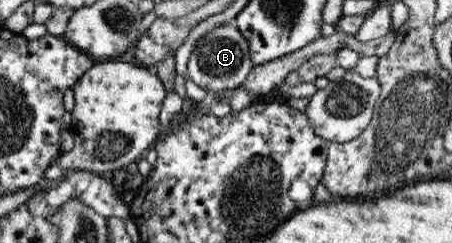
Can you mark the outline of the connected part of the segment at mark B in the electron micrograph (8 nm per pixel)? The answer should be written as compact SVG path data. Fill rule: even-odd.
M228 21L208 31L194 42L187 61L186 79L190 79L192 83L198 85L198 89L207 94L209 91L215 92L237 87L245 78L246 71L252 66L246 40L234 23Z

